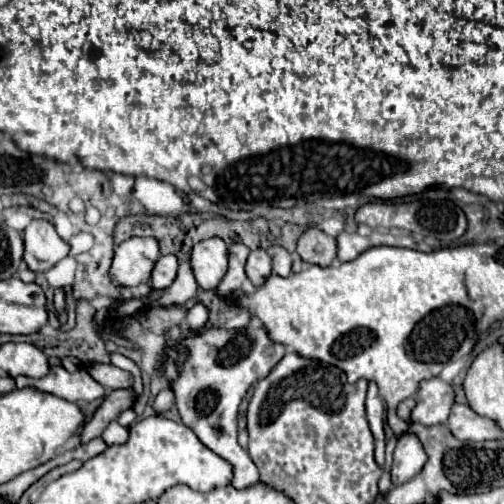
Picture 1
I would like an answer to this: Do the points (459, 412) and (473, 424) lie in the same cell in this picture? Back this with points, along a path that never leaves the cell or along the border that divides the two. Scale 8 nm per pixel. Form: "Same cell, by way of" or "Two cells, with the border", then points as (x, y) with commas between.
Same cell, by way of (464, 419)

